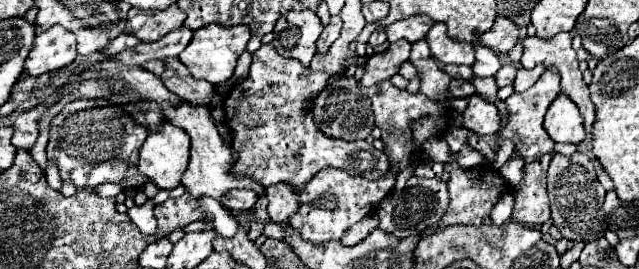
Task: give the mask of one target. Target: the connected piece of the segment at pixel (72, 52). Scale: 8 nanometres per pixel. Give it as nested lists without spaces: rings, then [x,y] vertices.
[[[53,26],[35,36],[33,48],[27,56],[25,70],[31,76],[39,76],[63,66],[69,66],[77,56],[75,34],[63,26]]]

